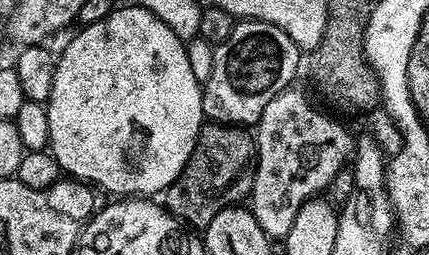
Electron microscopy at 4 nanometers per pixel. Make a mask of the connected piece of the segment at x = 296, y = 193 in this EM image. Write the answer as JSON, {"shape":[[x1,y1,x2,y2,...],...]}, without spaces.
{"shape":[[296,88,283,89,274,99,270,99,270,103,266,103,254,129,256,178,250,194,250,208,258,219,262,231,270,239,282,239,287,235,302,203,327,190,336,173,341,172,345,166,343,165,344,160,348,155,350,157,350,150,354,145,353,138,348,138,347,131,338,122,331,121,324,113,319,113,308,102,307,95]]}

